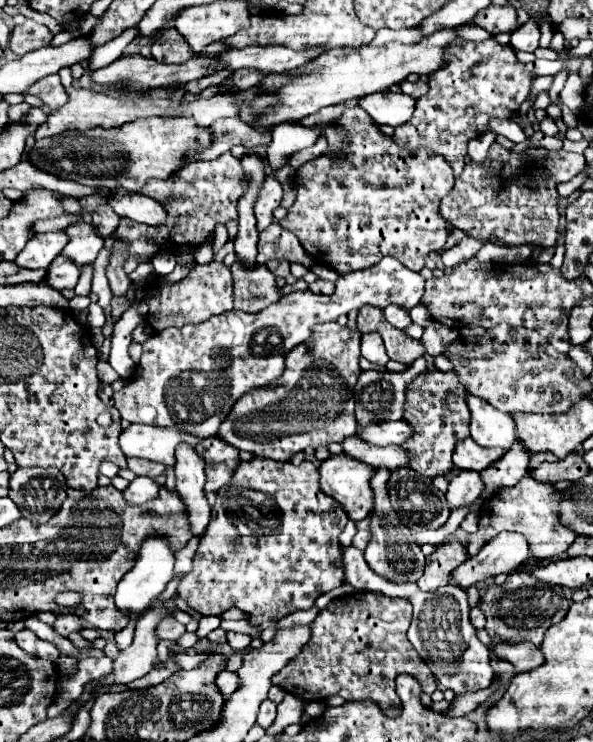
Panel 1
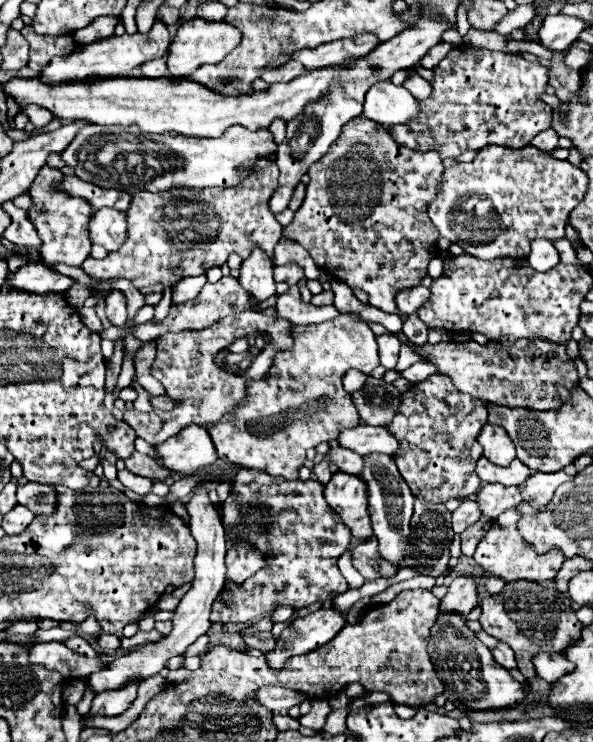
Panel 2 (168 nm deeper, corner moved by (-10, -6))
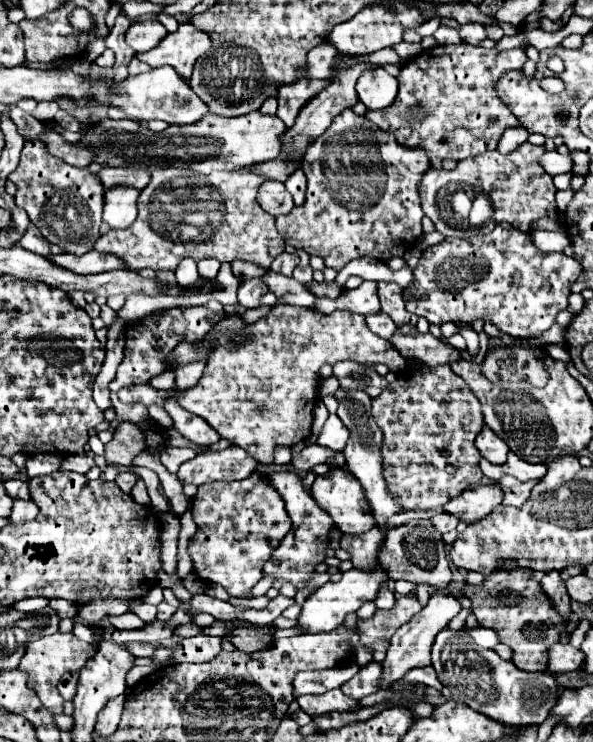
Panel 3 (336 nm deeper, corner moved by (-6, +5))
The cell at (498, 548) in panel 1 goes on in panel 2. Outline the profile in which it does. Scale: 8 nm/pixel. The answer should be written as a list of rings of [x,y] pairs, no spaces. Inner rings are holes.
[[[456,576],[440,600],[440,612],[454,612],[466,616],[478,604],[476,580],[472,576]]]

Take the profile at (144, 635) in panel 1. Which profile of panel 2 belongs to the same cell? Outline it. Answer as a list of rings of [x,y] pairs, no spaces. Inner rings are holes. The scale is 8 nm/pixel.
[[[130,682],[126,686],[122,686],[120,690],[112,690],[112,692],[102,692],[96,696],[96,702],[92,704],[92,712],[100,714],[100,716],[118,716],[124,714],[132,702],[136,700],[136,688],[138,682]]]

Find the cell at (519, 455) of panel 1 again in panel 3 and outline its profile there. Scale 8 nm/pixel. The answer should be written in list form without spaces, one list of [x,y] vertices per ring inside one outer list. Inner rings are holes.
[[[486,483],[462,491],[456,499],[444,505],[444,511],[460,517],[466,523],[474,523],[492,513],[502,503],[502,499],[504,499],[504,489],[498,483]]]

